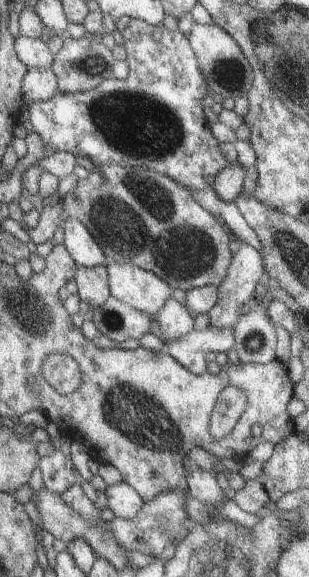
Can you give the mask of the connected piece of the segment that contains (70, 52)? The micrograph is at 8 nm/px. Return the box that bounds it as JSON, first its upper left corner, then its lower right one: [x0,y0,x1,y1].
[51,34,116,93]

